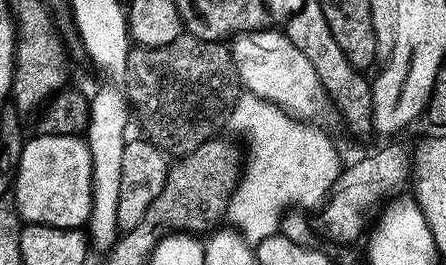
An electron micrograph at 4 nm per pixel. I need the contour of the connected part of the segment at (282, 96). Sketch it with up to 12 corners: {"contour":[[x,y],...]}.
{"contour":[[243,31],[230,53],[249,93],[311,119],[310,60],[281,31]]}

